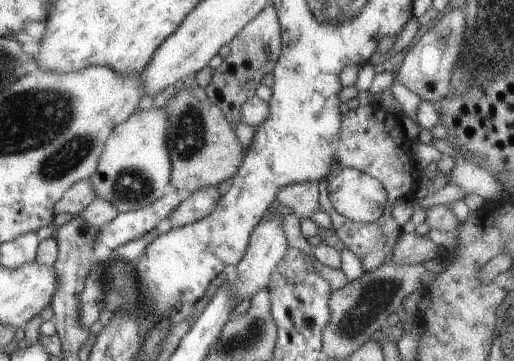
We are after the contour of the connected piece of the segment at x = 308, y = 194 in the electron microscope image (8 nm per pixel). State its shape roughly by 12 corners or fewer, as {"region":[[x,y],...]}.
{"region":[[316,182],[290,184],[277,191],[278,203],[298,218],[319,209]]}

